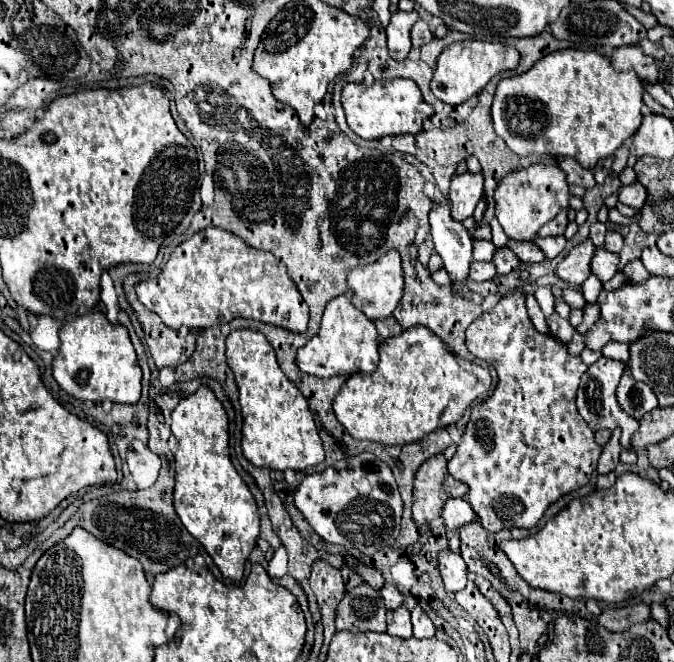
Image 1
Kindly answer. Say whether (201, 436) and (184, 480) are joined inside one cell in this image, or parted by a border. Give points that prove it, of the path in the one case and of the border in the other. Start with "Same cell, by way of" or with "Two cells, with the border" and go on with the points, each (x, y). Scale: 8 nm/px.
Same cell, by way of (189, 474)

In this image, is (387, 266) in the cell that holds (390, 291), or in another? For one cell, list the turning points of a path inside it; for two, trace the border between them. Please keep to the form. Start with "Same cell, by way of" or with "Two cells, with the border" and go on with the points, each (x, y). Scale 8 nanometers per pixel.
Same cell, by way of (379, 275)

